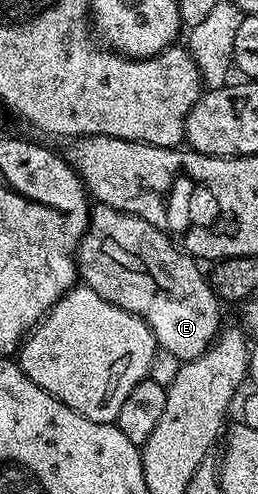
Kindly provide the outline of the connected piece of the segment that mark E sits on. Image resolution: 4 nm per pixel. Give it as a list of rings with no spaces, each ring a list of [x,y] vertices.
[[[98,204],[91,211],[90,224],[86,227],[82,241],[78,243],[76,259],[81,283],[96,290],[96,294],[112,302],[112,306],[120,306],[122,310],[140,317],[152,330],[154,341],[161,351],[176,354],[180,362],[185,362],[203,356],[214,343],[223,323],[222,316],[218,313],[220,300],[209,279],[198,269],[199,261],[182,251],[165,232],[144,222],[144,218],[136,218],[127,212]]]

